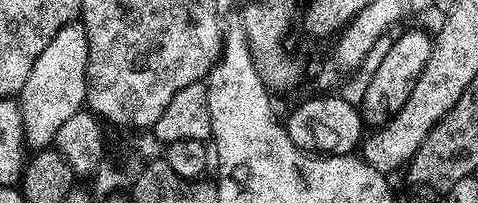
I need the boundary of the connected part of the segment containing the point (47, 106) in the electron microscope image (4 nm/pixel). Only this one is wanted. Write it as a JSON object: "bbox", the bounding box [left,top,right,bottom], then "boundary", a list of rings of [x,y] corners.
{"bbox":[17,21,89,148],"boundary":[[[82,21],[65,24],[49,44],[45,52],[37,56],[29,80],[17,95],[19,111],[23,117],[23,136],[31,148],[47,148],[57,136],[57,128],[69,120],[79,110],[84,109],[87,101],[87,61],[89,60],[89,40]]]}

